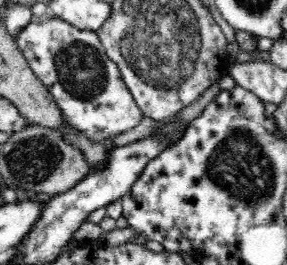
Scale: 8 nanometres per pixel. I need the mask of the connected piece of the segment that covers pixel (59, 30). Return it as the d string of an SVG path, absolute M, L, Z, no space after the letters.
M56 17L28 25L16 43L74 130L82 131L90 139L105 141L140 124L142 111L126 89L117 64L108 58L96 32L78 31Z

